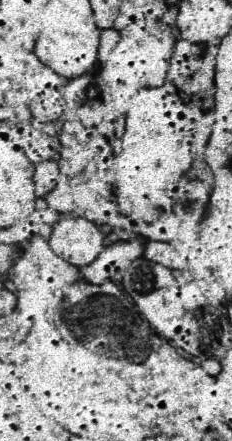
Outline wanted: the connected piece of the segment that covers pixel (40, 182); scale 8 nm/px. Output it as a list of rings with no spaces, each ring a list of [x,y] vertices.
[[[41,160],[35,164],[35,194],[37,196],[45,196],[53,186],[55,186],[55,180],[57,180],[57,172],[59,172],[59,166],[55,160]]]

